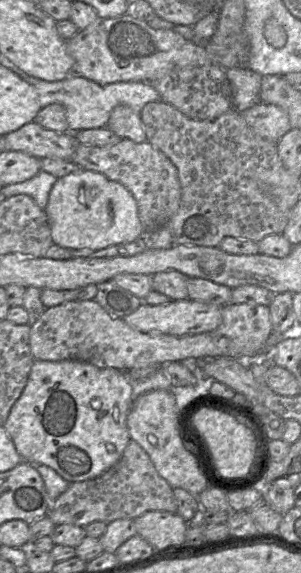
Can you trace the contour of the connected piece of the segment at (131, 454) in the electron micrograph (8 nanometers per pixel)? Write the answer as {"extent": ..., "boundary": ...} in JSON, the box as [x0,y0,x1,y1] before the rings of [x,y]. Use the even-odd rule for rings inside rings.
{"extent":[47,440,177,527],"boundary":[[[131,440],[120,460],[94,479],[70,483],[68,489],[52,501],[47,516],[56,524],[85,527],[95,521],[110,523],[117,519],[136,519],[147,511],[177,513],[173,487],[157,472],[146,451]]]}

